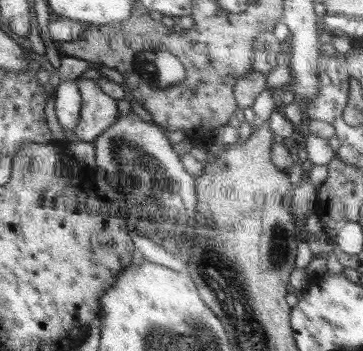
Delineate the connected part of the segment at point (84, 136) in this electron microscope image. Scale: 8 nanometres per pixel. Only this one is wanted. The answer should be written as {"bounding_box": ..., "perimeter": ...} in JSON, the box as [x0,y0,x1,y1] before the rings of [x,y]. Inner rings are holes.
{"bounding_box":[73,77,120,142],"perimeter":[[[78,77],[75,82],[81,92],[81,112],[78,126],[73,130],[74,136],[82,142],[93,142],[116,124],[120,115],[117,100],[109,93],[102,92],[94,78]]]}

